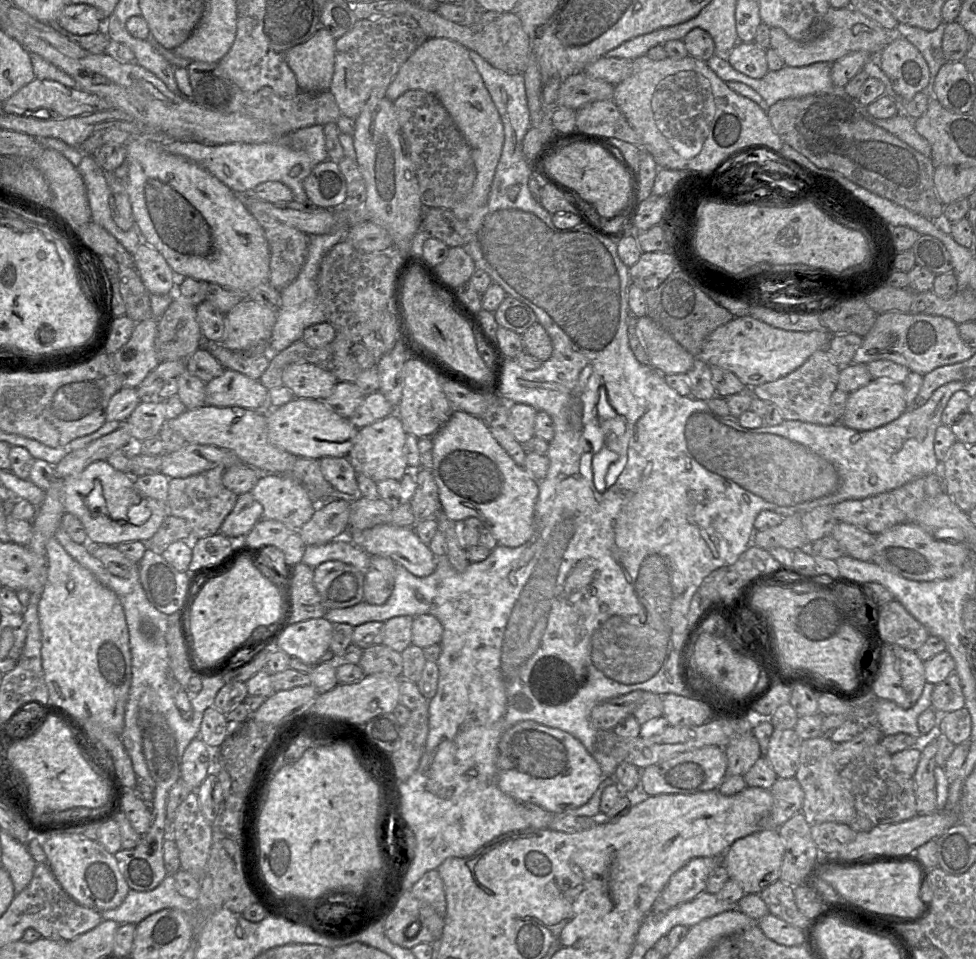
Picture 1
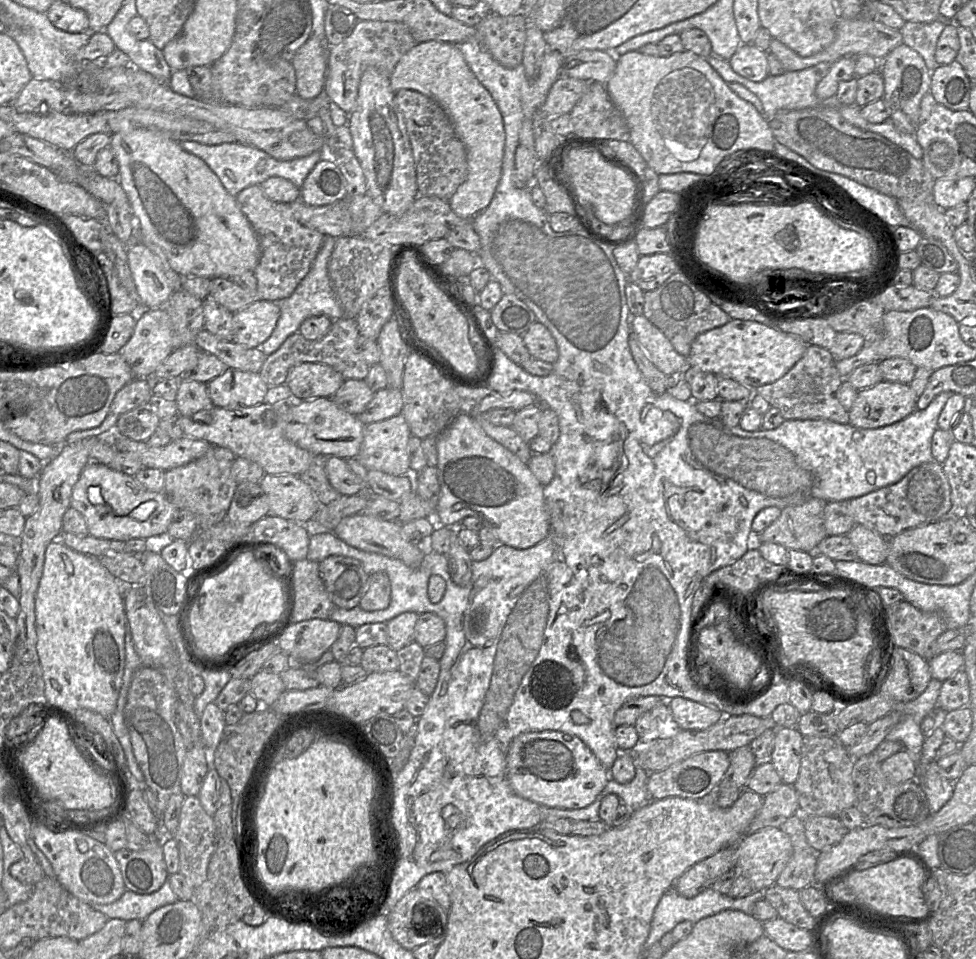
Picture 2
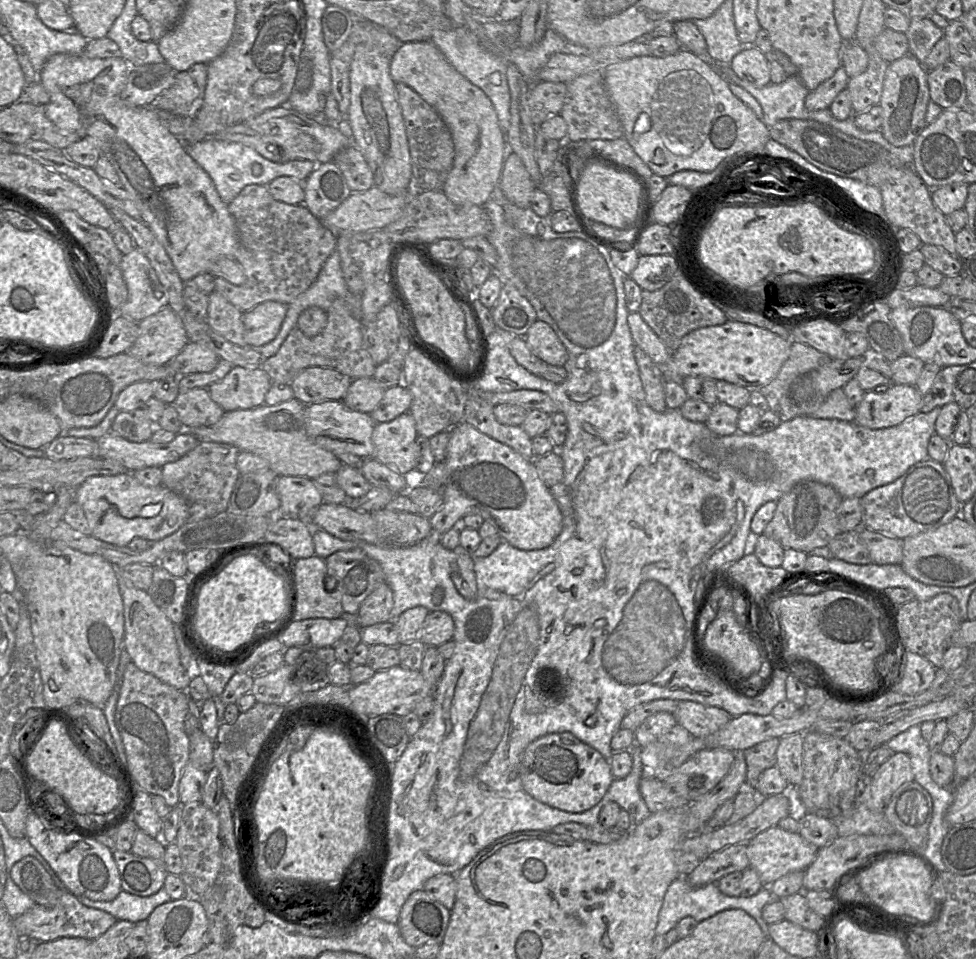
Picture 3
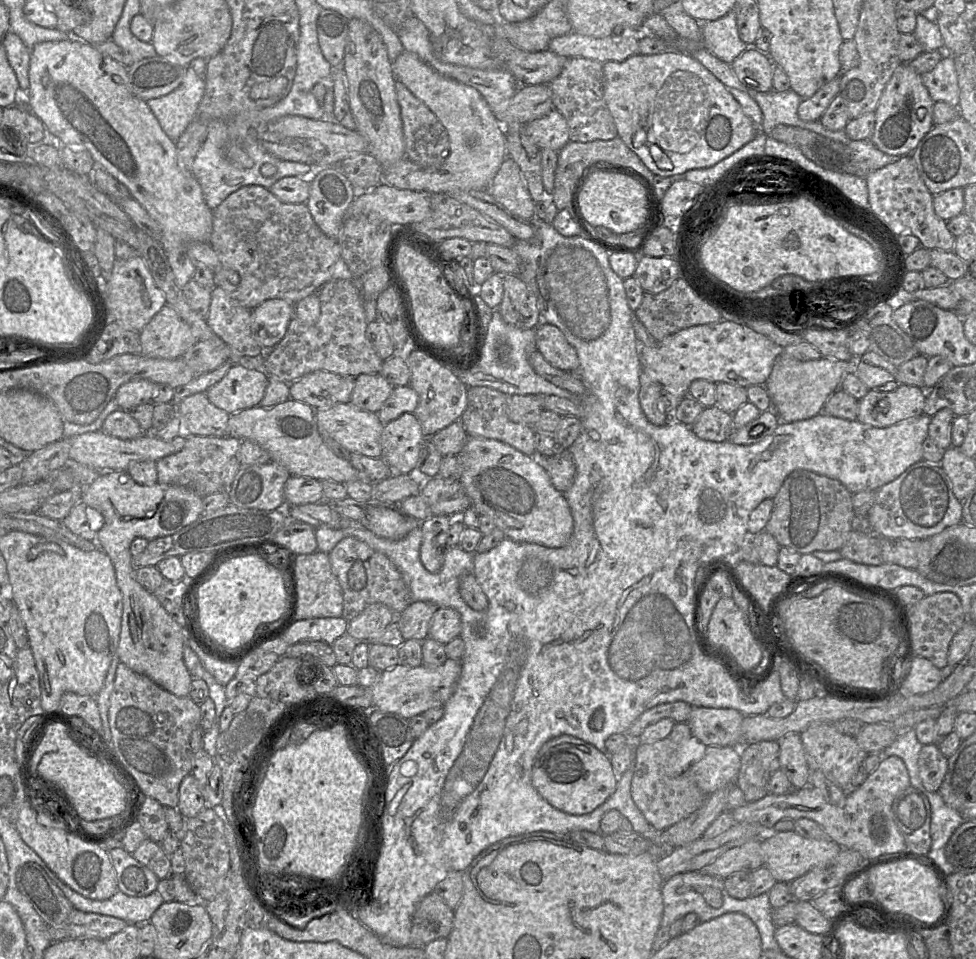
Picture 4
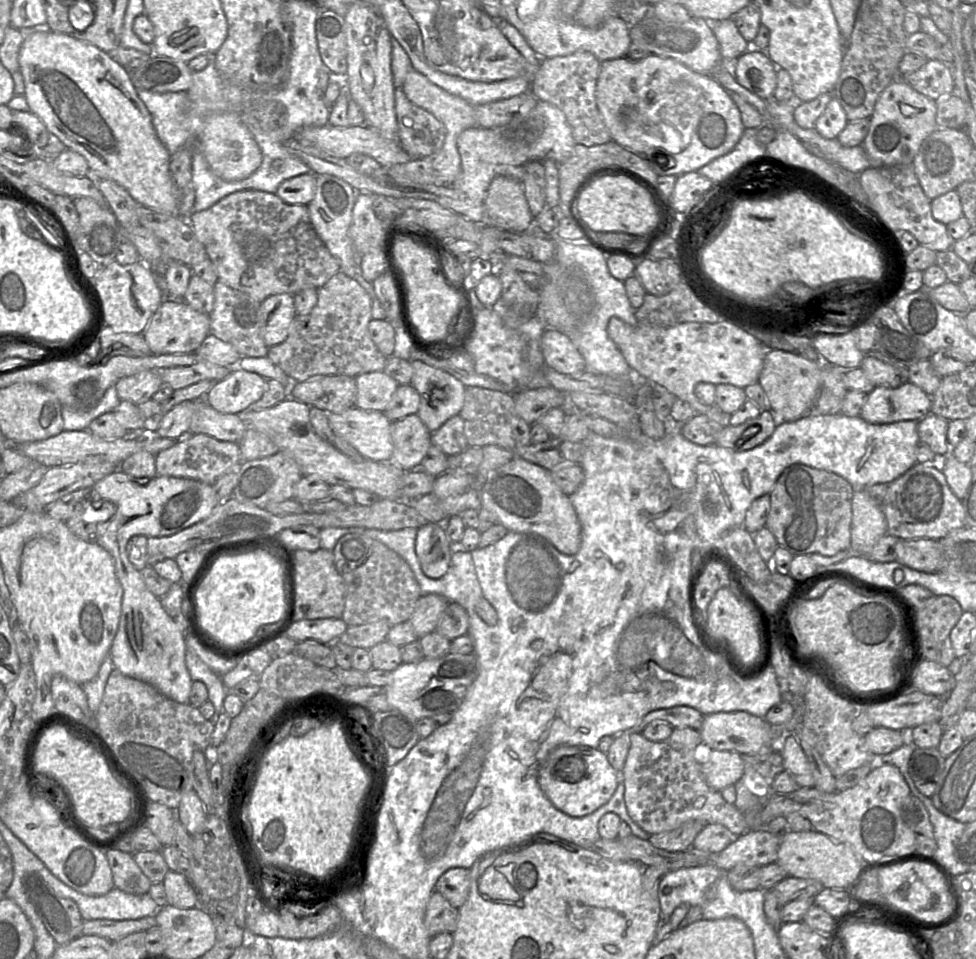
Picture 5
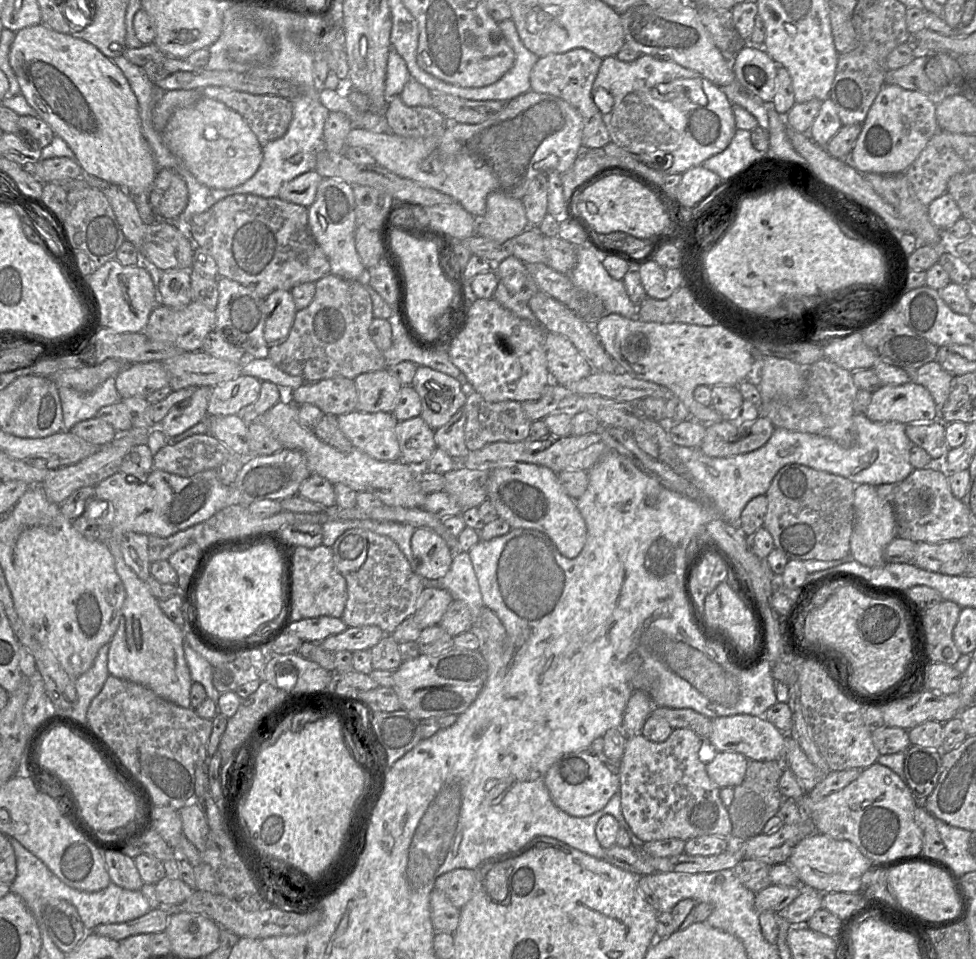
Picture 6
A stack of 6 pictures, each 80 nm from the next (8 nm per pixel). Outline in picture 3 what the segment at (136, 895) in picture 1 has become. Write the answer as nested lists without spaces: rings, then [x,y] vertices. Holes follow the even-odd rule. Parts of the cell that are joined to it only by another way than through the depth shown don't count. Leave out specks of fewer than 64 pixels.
[[[164,887],[148,897],[132,895],[122,890],[115,899],[108,902],[92,901],[86,897],[77,898],[88,908],[106,912],[118,921],[128,921],[134,924],[147,920],[155,908],[171,901]]]

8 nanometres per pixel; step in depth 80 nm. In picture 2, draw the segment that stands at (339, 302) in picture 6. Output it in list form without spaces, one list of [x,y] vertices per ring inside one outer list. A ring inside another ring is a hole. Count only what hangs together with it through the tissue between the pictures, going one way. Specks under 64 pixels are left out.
[[[355,319],[333,320],[329,332],[318,340],[307,340],[299,331],[290,335],[271,355],[267,356],[259,374],[269,387],[286,384],[289,370],[304,362],[317,362],[331,366],[341,373],[344,379],[364,380],[371,366],[367,364],[357,349],[360,336]]]

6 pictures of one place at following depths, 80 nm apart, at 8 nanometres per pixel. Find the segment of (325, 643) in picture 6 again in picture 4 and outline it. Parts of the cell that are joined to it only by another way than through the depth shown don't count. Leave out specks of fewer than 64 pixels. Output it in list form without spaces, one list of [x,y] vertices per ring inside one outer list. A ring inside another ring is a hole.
[[[375,603],[368,605],[358,616],[349,622],[348,633],[359,642],[375,643],[375,638],[380,635],[388,624],[395,620],[395,614],[386,605]]]

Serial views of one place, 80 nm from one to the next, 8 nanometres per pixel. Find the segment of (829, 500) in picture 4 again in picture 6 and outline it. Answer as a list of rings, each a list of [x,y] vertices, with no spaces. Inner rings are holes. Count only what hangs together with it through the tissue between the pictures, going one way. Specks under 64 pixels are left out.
[[[789,464],[773,478],[765,495],[768,499],[763,527],[773,537],[774,546],[788,559],[838,560],[850,553],[850,537],[854,527],[854,490],[855,484],[847,478],[813,468]]]

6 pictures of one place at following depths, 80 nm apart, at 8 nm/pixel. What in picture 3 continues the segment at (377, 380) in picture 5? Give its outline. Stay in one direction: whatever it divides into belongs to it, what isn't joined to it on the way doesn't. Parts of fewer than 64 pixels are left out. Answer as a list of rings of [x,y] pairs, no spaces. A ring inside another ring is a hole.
[[[372,377],[355,378],[343,403],[352,410],[370,414],[382,400],[385,390]]]

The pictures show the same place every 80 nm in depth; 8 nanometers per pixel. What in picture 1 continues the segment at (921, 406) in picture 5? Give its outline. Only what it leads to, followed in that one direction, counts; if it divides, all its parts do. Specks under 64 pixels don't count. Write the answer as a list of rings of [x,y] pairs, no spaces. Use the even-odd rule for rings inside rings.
[[[872,380],[848,394],[841,423],[857,431],[874,430],[896,420],[907,409],[902,383]]]

